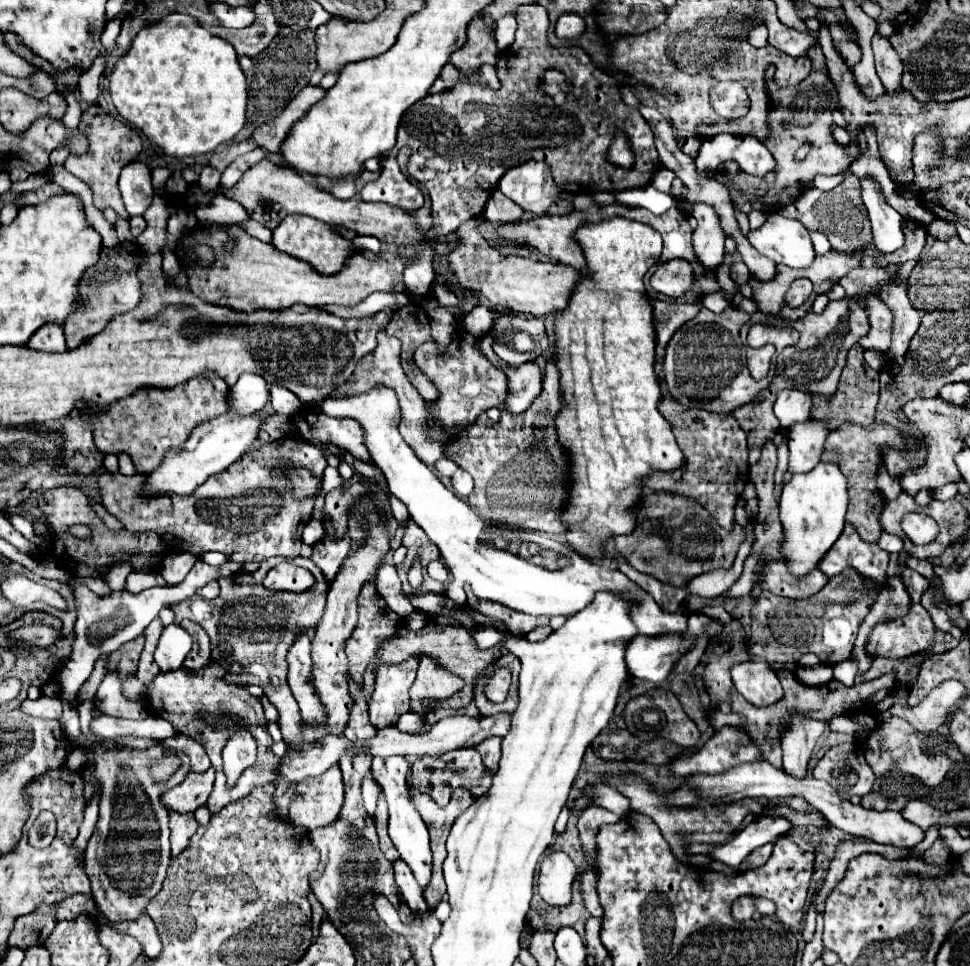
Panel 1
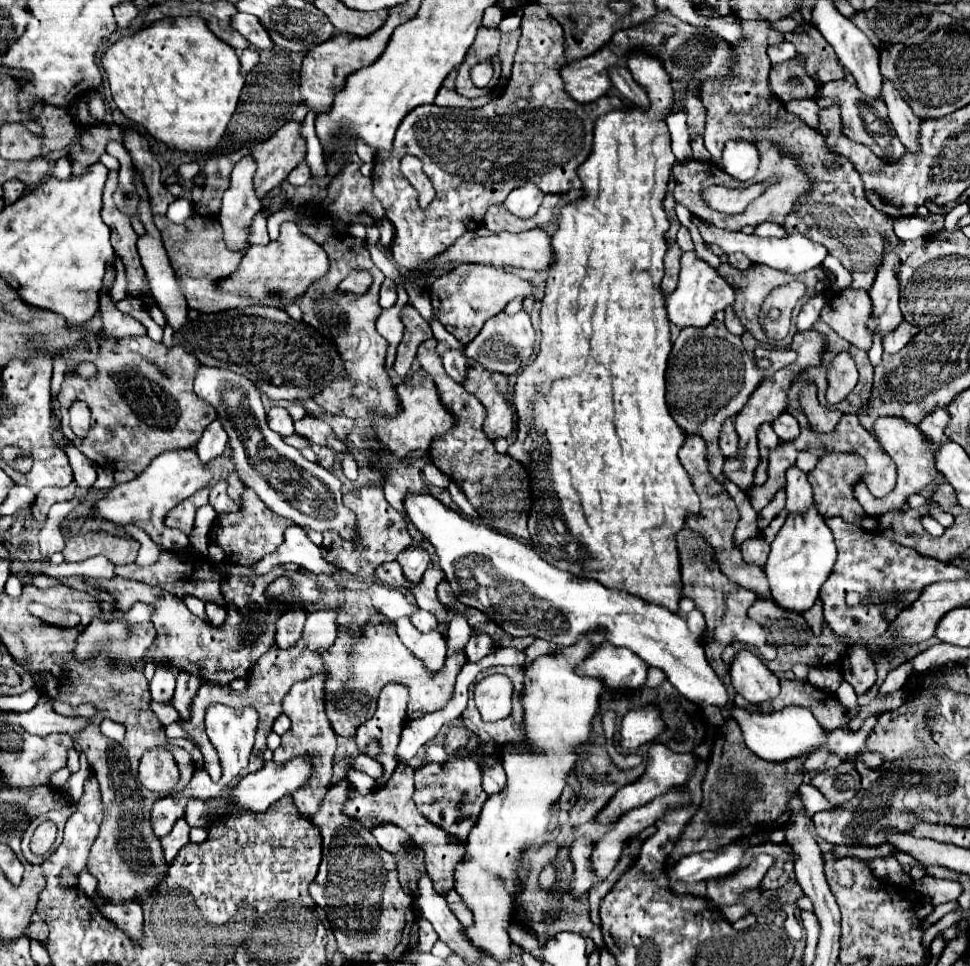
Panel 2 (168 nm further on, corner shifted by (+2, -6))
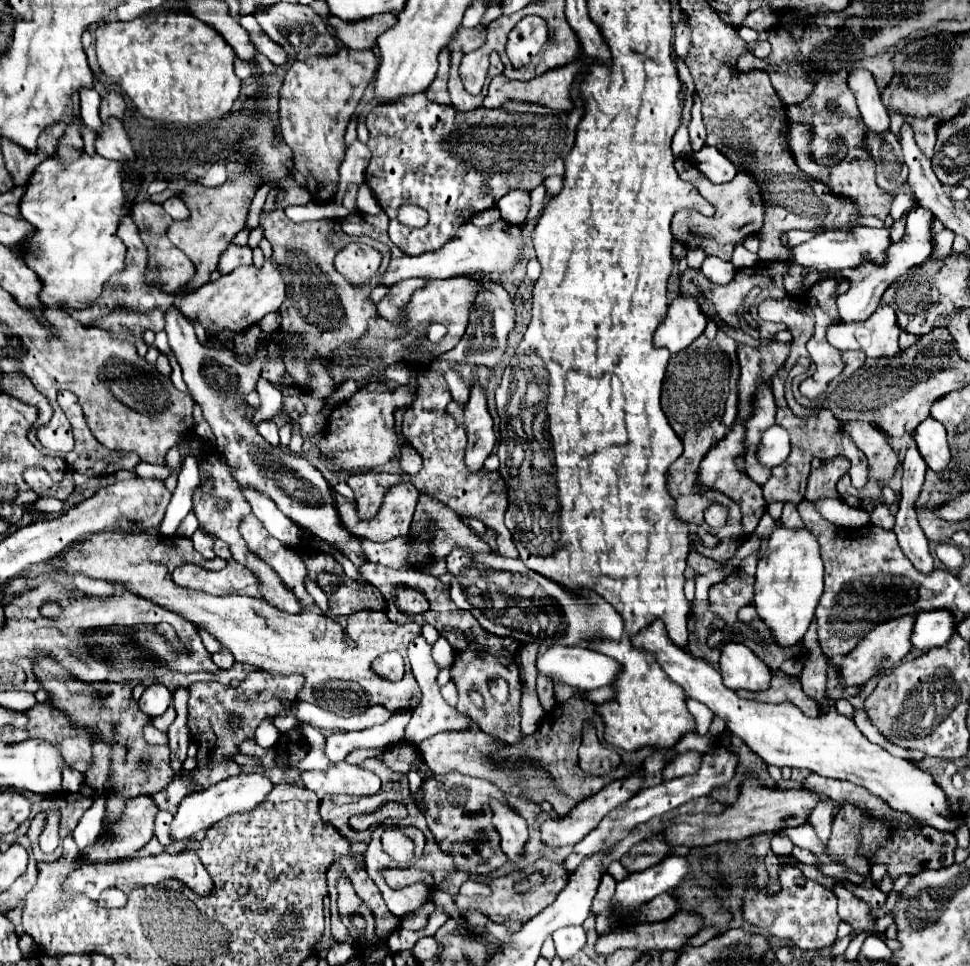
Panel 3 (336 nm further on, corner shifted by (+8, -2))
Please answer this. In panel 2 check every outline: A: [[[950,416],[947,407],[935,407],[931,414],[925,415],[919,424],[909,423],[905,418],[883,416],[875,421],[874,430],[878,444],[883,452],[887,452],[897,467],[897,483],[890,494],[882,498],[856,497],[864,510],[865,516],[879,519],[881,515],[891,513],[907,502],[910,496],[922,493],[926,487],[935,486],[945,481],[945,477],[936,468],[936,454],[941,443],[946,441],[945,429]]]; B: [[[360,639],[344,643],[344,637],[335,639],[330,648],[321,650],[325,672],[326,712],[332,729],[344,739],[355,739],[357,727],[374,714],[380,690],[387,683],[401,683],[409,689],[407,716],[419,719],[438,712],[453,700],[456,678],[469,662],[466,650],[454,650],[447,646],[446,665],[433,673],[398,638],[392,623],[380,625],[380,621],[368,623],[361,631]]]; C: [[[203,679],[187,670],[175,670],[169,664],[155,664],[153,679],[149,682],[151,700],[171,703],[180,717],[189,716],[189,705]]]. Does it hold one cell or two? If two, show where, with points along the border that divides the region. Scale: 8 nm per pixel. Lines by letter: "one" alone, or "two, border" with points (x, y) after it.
A: two, border (919, 424), (920, 430), (930, 441), (940, 444)
B: one
C: two, border (178, 670), (174, 686), (171, 702)

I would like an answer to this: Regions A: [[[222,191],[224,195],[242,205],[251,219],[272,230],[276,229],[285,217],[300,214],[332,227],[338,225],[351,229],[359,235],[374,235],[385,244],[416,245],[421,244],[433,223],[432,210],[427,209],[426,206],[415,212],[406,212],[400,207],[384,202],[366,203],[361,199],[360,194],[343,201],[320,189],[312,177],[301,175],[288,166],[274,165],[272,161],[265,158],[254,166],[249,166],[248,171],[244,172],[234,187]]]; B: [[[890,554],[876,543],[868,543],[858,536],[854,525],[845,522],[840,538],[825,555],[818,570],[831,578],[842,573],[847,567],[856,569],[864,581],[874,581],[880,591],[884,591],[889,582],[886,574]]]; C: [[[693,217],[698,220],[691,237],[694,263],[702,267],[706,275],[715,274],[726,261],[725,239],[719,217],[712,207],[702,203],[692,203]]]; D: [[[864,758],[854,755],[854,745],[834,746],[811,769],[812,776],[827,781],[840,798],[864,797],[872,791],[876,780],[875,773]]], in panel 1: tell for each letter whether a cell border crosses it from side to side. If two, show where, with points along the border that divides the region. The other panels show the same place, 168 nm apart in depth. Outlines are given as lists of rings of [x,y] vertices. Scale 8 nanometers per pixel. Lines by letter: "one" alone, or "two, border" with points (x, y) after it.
A: one
B: one
C: one
D: one

